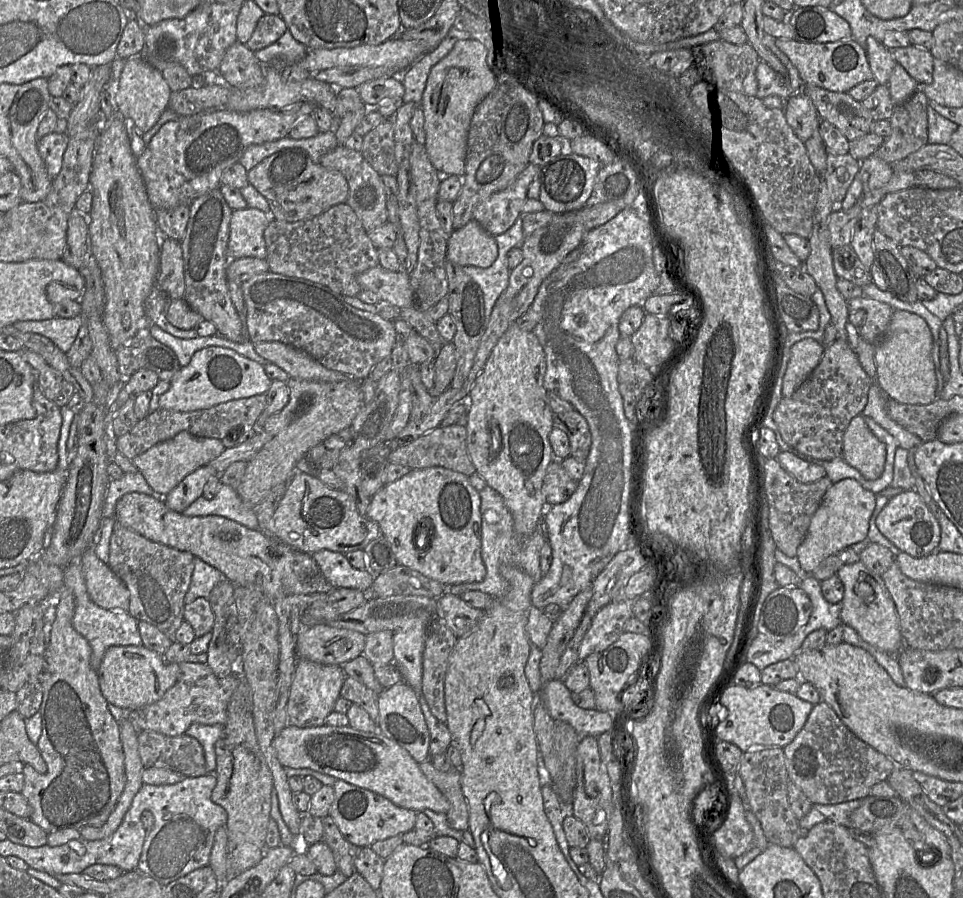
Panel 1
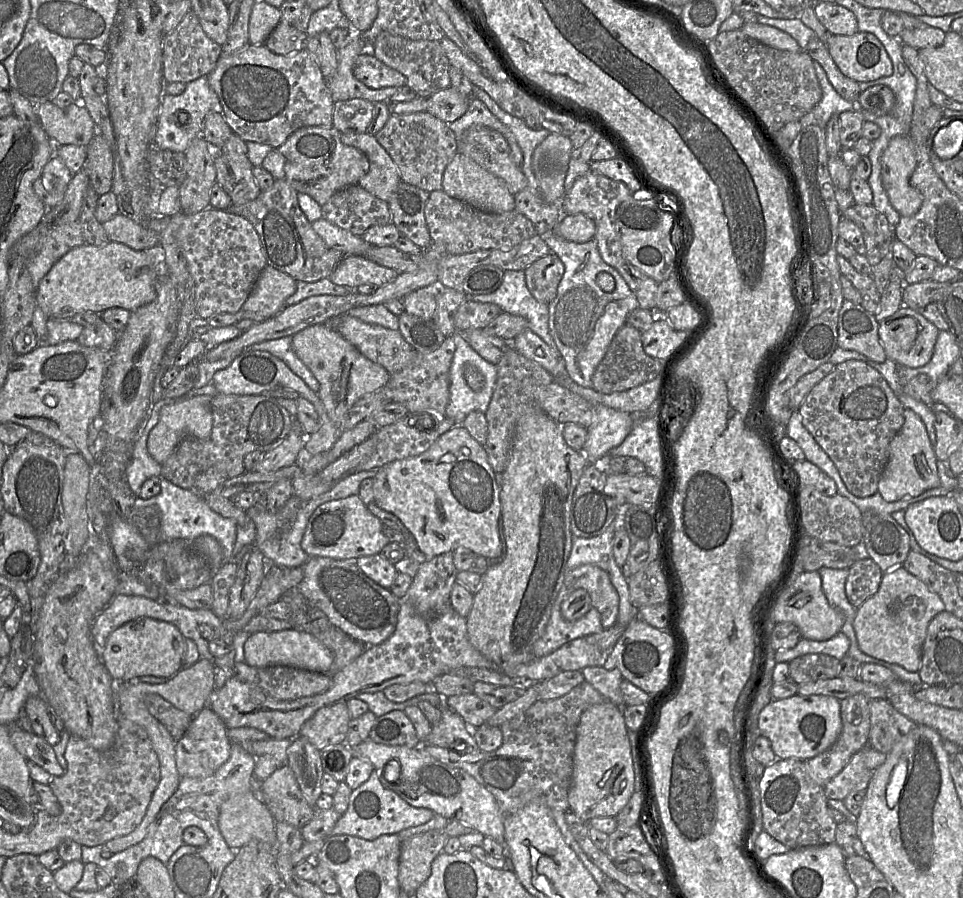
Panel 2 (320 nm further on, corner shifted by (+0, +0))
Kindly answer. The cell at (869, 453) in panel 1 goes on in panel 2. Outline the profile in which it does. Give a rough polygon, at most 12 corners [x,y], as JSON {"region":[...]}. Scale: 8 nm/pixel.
{"region":[[904,411],[878,483],[886,502],[940,485],[920,416]]}

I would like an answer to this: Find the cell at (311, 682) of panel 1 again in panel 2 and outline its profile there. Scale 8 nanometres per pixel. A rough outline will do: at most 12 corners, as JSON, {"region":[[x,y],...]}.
{"region":[[347,702],[319,709],[298,735],[322,751],[346,743]]}

